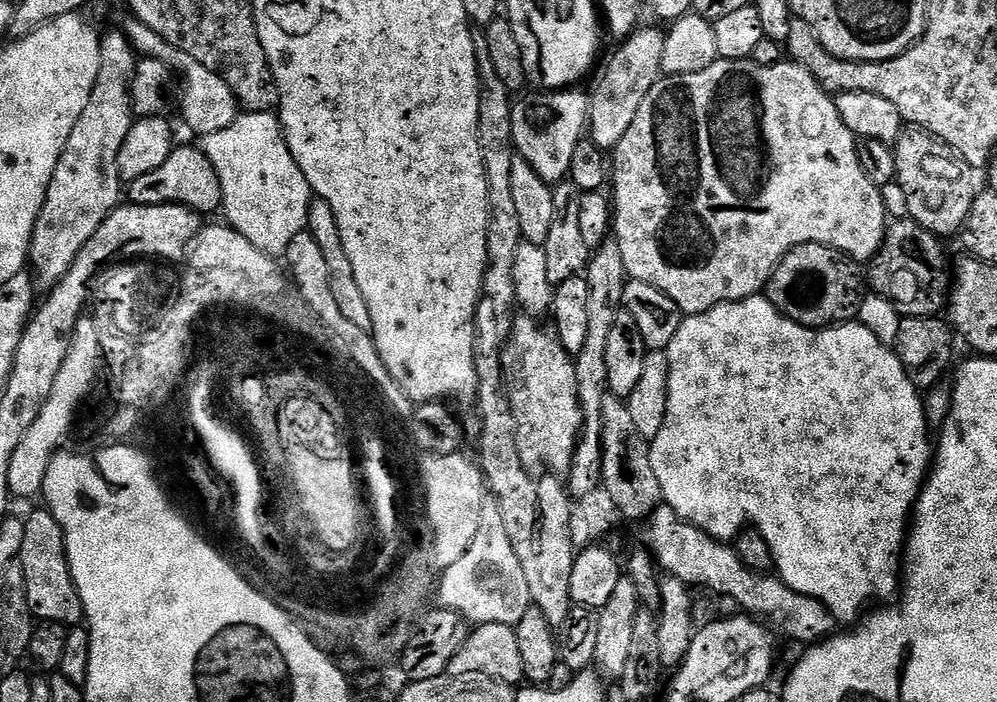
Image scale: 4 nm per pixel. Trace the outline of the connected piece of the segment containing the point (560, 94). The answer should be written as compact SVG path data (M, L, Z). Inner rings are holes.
M540 90L536 96L528 96L525 100L517 99L512 106L512 137L519 159L525 160L542 178L553 186L568 180L570 161L574 159L574 146L585 139L588 122L588 106L590 96L587 91L580 90Z

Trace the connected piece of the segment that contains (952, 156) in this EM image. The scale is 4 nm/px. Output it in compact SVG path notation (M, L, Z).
M908 130L894 145L896 180L906 194L908 215L926 230L941 238L955 237L968 220L970 206L978 191L977 173L950 145L944 144L928 132Z

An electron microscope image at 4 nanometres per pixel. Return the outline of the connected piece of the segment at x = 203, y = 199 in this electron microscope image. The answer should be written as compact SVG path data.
M173 147L170 158L158 166L158 170L150 170L150 174L142 174L142 178L134 178L126 188L129 201L138 206L151 204L180 204L183 208L190 208L197 214L221 211L222 182L218 182L218 174L206 158L203 147L180 148Z

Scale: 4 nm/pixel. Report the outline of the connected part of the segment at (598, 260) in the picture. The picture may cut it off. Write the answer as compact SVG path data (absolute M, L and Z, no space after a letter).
M614 238L605 240L604 245L595 249L586 269L590 286L589 324L586 334L586 346L575 356L576 377L578 378L578 396L584 411L584 425L580 431L580 440L574 450L572 465L566 473L566 487L573 497L579 498L598 487L602 481L602 404L610 395L608 375L606 374L606 345L610 339L610 329L624 307L624 291L630 279L626 262L622 262L622 250Z

